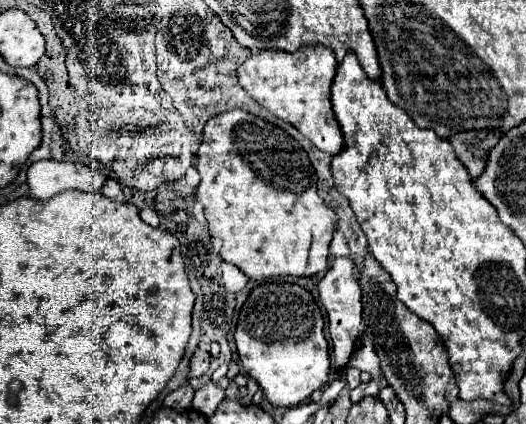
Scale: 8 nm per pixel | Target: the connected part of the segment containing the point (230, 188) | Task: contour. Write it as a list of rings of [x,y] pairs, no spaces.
[[[158,73],[158,79],[190,131],[198,135],[204,131],[196,165],[202,177],[196,199],[204,207],[212,235],[222,239],[220,257],[234,263],[254,281],[280,276],[310,277],[326,271],[328,245],[338,215],[316,193],[318,179],[302,145],[282,127],[242,109],[230,109],[208,121],[200,115],[196,75],[194,79],[162,79]]]

